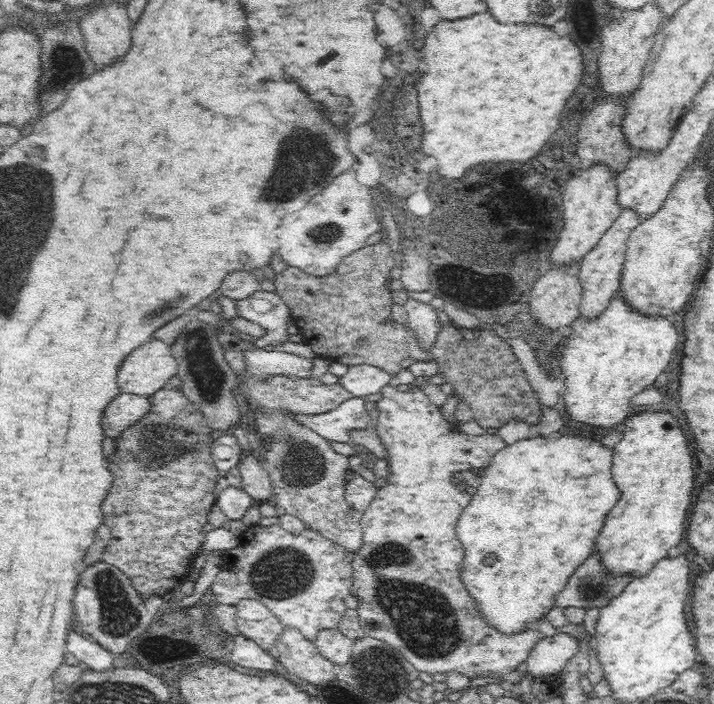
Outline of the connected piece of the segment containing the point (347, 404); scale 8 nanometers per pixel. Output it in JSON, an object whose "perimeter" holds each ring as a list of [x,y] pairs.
{"perimeter":[[[352,397],[328,412],[316,417],[300,417],[300,424],[306,425],[316,434],[329,441],[352,443],[350,431],[359,431],[368,426],[370,411],[366,410],[364,398]]]}

